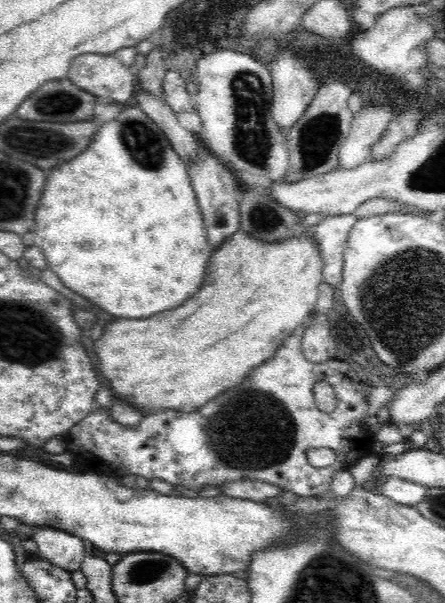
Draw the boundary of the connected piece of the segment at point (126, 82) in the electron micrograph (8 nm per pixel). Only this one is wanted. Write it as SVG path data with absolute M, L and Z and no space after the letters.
M113 54L78 55L68 72L68 79L95 97L111 97L120 106L131 104L137 91L137 76Z

